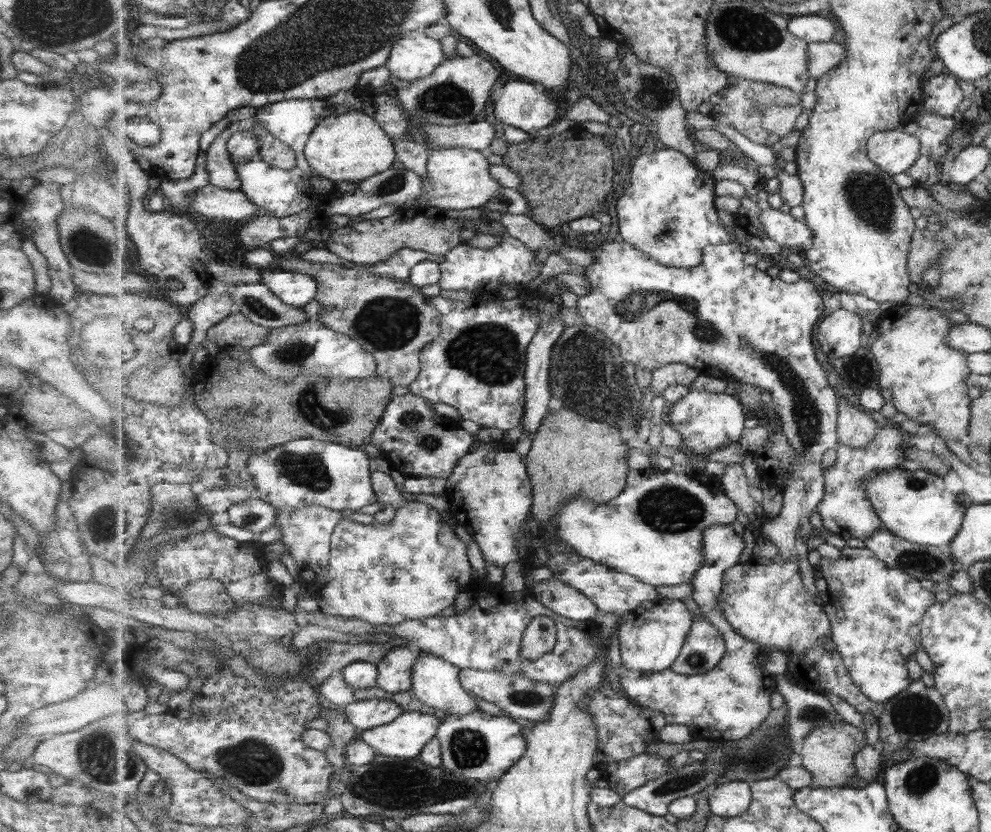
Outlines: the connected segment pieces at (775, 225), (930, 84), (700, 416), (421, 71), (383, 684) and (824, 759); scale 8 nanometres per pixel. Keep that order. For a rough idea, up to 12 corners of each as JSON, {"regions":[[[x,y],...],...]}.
{"regions":[[[767,208],[769,237],[791,251],[812,245],[813,229],[789,213]],[[944,70],[925,81],[924,107],[955,116],[965,94]],[[692,388],[667,405],[688,451],[740,442],[745,406],[732,391]],[[422,30],[396,39],[387,67],[411,83],[448,59]],[[391,648],[376,665],[377,687],[394,695],[412,690],[421,651]],[[839,720],[813,729],[798,752],[813,786],[856,774],[863,729]]]}

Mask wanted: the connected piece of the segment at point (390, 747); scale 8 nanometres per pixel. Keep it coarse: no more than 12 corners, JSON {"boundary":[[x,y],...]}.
{"boundary":[[404,711],[362,731],[378,754],[417,759],[442,719]]}

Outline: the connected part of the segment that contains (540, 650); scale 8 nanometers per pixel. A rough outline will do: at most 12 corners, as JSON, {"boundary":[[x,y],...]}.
{"boundary":[[533,617],[525,631],[523,657],[553,652],[557,623]]}

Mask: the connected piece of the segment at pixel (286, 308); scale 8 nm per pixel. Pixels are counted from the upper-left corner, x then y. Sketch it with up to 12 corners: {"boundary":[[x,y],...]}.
{"boundary":[[265,284],[231,288],[236,310],[269,327],[309,320]]}

